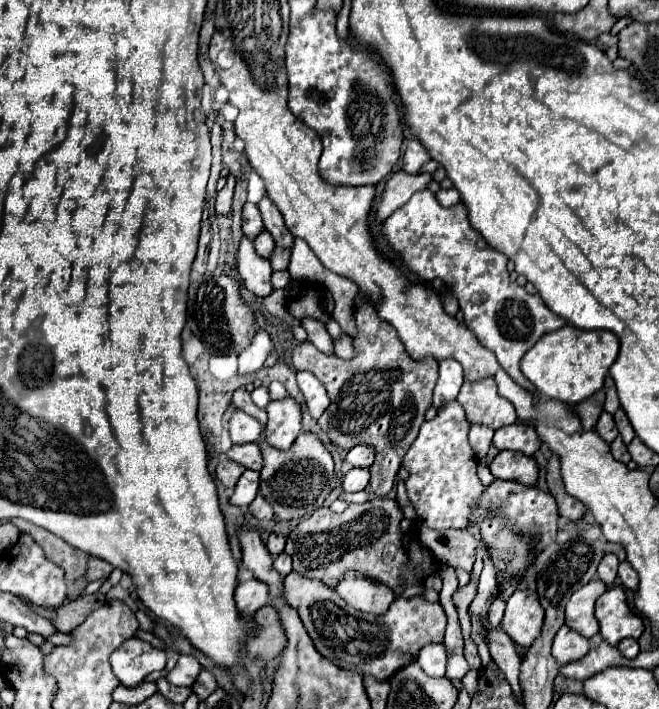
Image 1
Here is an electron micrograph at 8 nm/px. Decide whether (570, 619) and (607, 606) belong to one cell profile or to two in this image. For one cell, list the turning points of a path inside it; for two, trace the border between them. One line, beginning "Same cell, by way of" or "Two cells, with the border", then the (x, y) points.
Two cells, with the border (599, 636), (600, 628), (597, 617), (595, 616), (595, 606), (598, 602), (598, 599), (608, 590), (608, 588)

